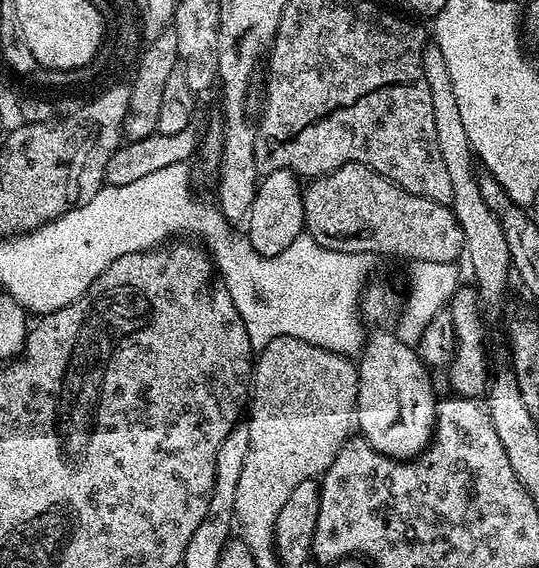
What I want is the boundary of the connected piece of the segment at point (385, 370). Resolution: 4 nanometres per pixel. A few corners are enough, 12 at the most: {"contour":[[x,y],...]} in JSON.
{"contour":[[395,330],[357,356],[355,424],[410,460],[431,443],[428,365]]}

